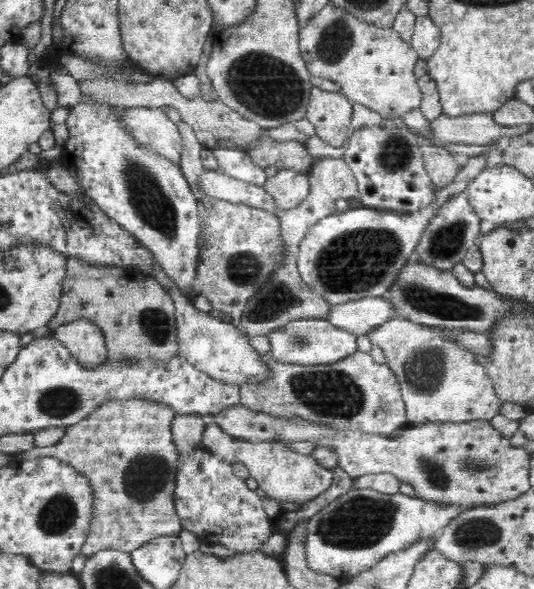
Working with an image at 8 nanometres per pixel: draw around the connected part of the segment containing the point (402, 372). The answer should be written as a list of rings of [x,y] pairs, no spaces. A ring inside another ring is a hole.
[[[391,318],[367,332],[367,335],[371,344],[381,347],[386,366],[399,382],[400,394],[408,410],[408,425],[481,419],[490,422],[491,418],[499,415],[503,399],[498,398],[497,387],[486,366],[481,366],[476,354],[466,350],[461,342],[451,341],[442,328],[405,318]]]

